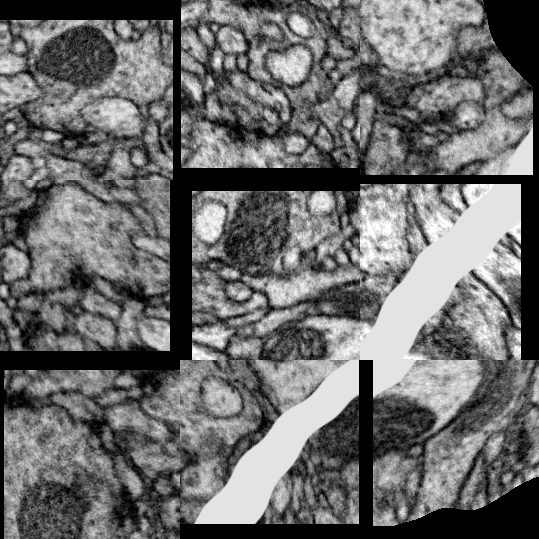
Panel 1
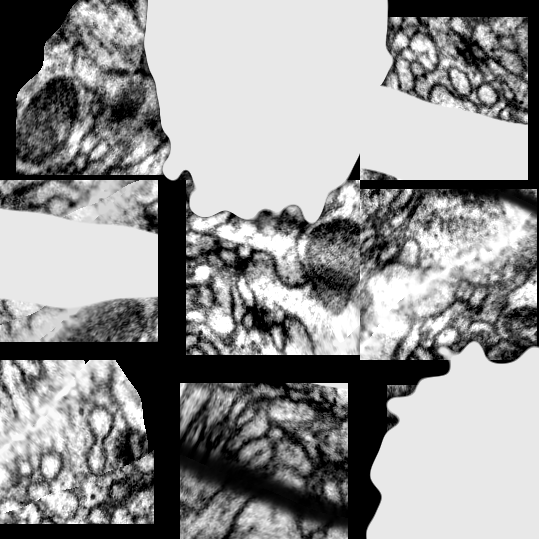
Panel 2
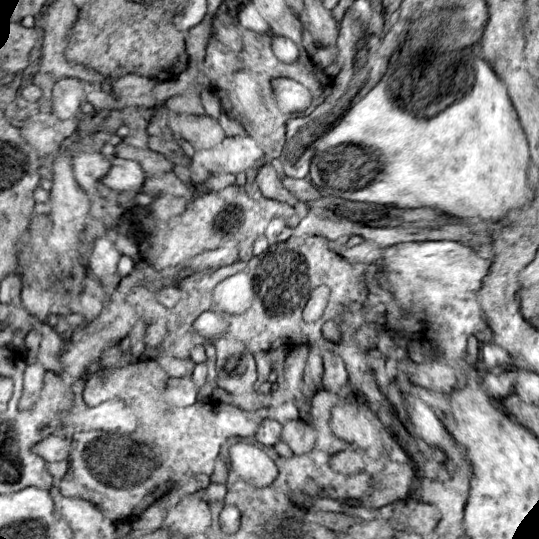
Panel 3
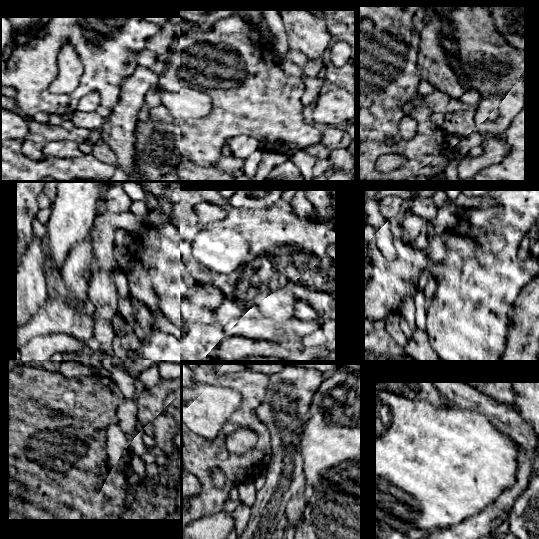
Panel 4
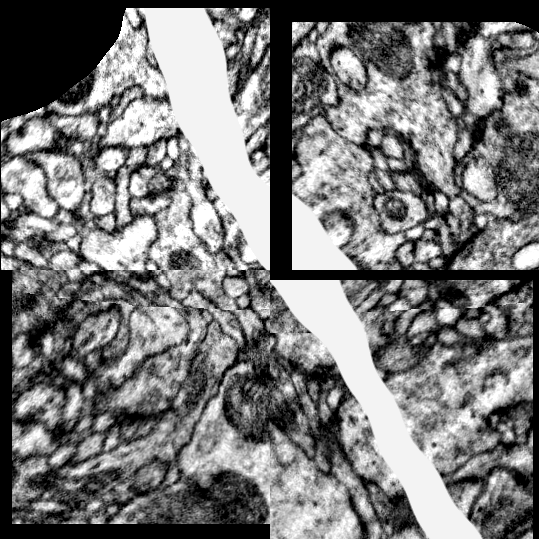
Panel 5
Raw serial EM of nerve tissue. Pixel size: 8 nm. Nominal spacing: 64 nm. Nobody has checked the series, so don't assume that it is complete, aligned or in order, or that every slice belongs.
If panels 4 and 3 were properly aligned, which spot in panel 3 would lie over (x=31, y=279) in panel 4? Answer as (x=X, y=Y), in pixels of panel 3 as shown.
(x=43, y=153)

